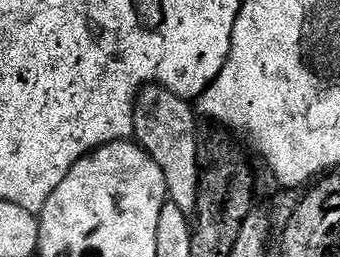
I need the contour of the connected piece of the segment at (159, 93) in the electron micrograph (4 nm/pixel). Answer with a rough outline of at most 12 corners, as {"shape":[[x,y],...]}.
{"shape":[[142,87],[134,138],[169,201],[198,208],[198,127],[189,101]]}

